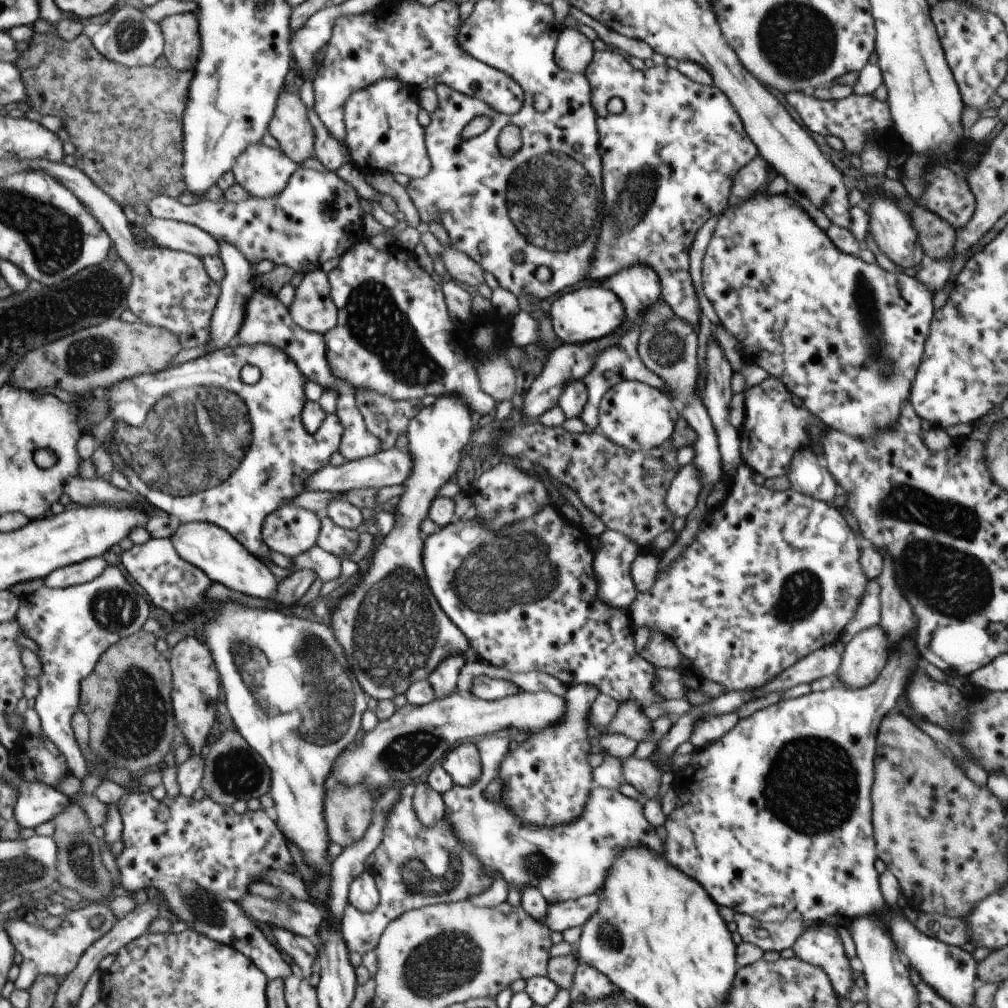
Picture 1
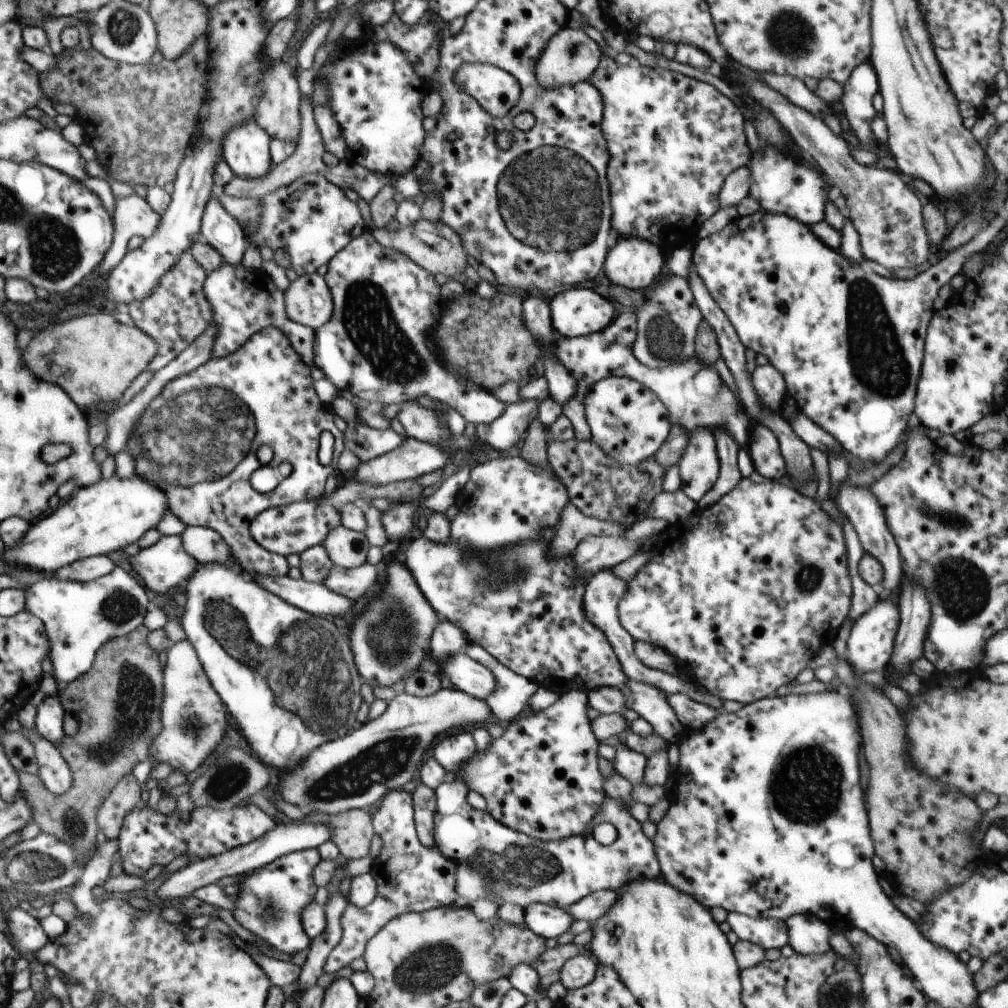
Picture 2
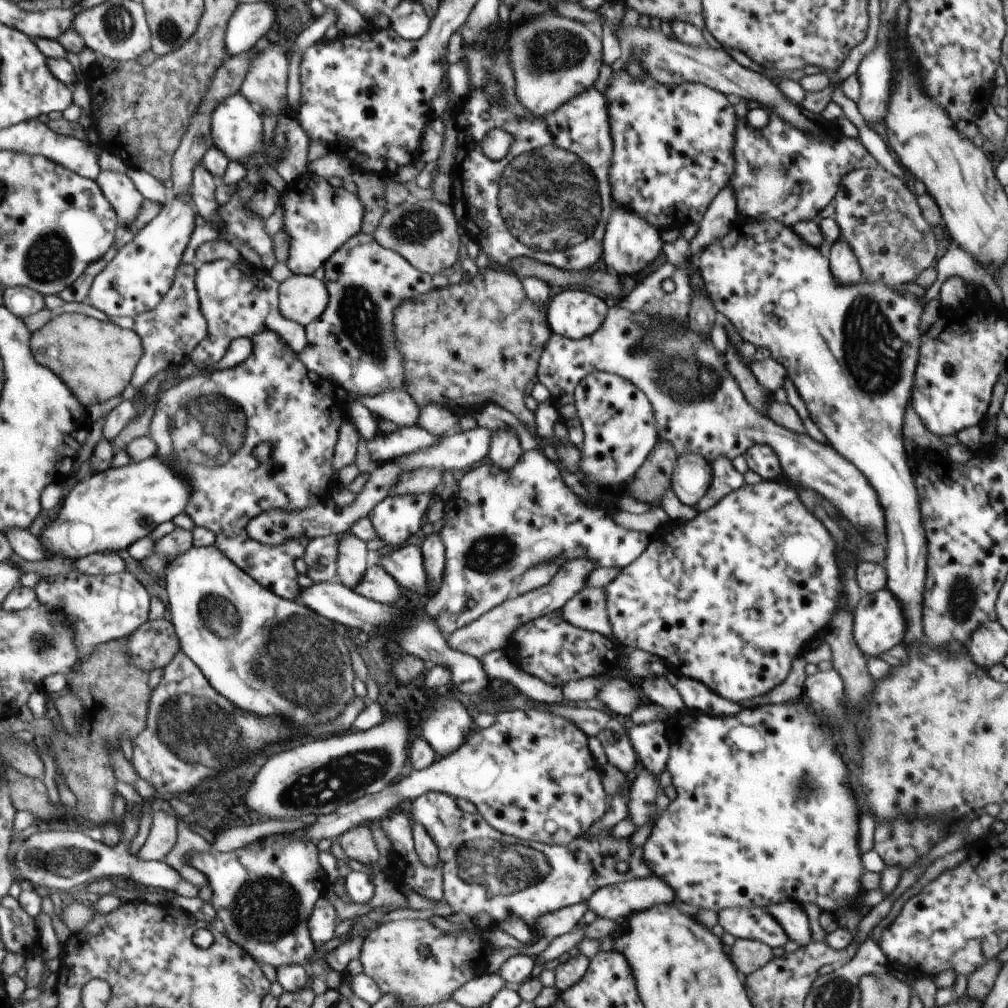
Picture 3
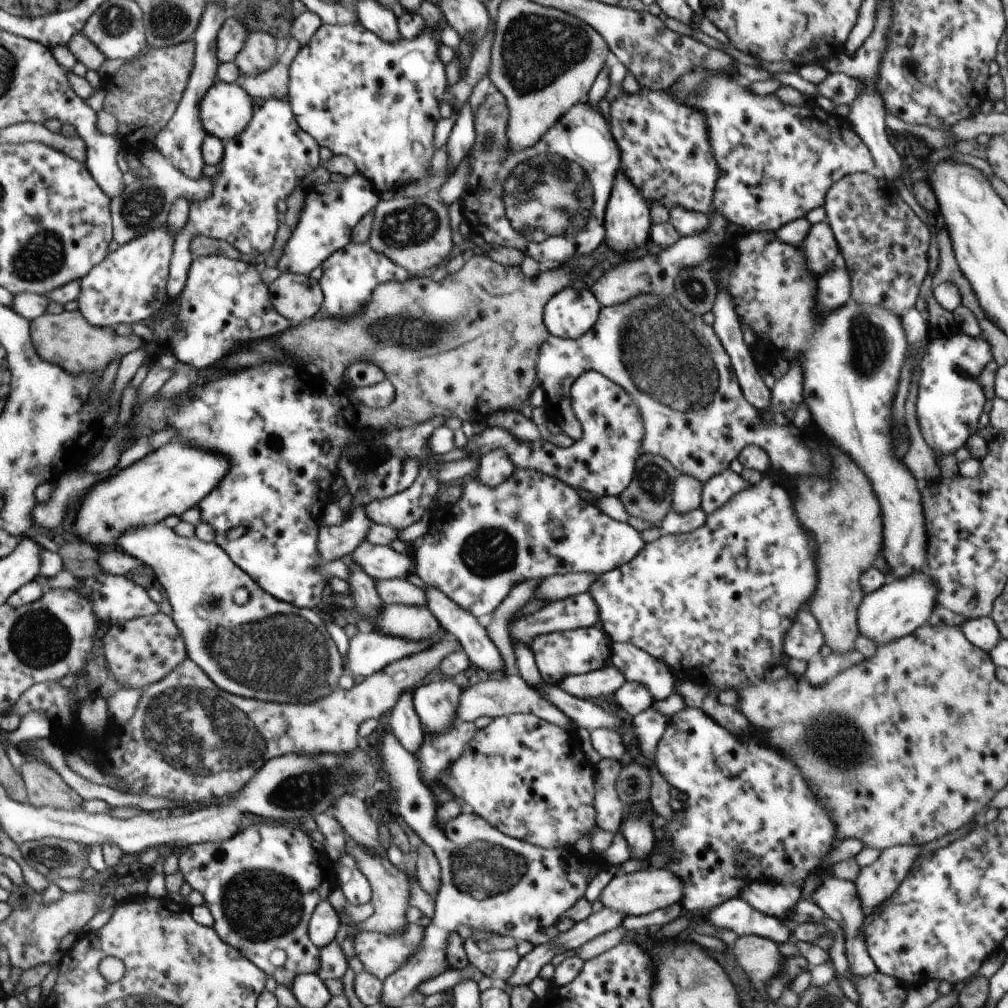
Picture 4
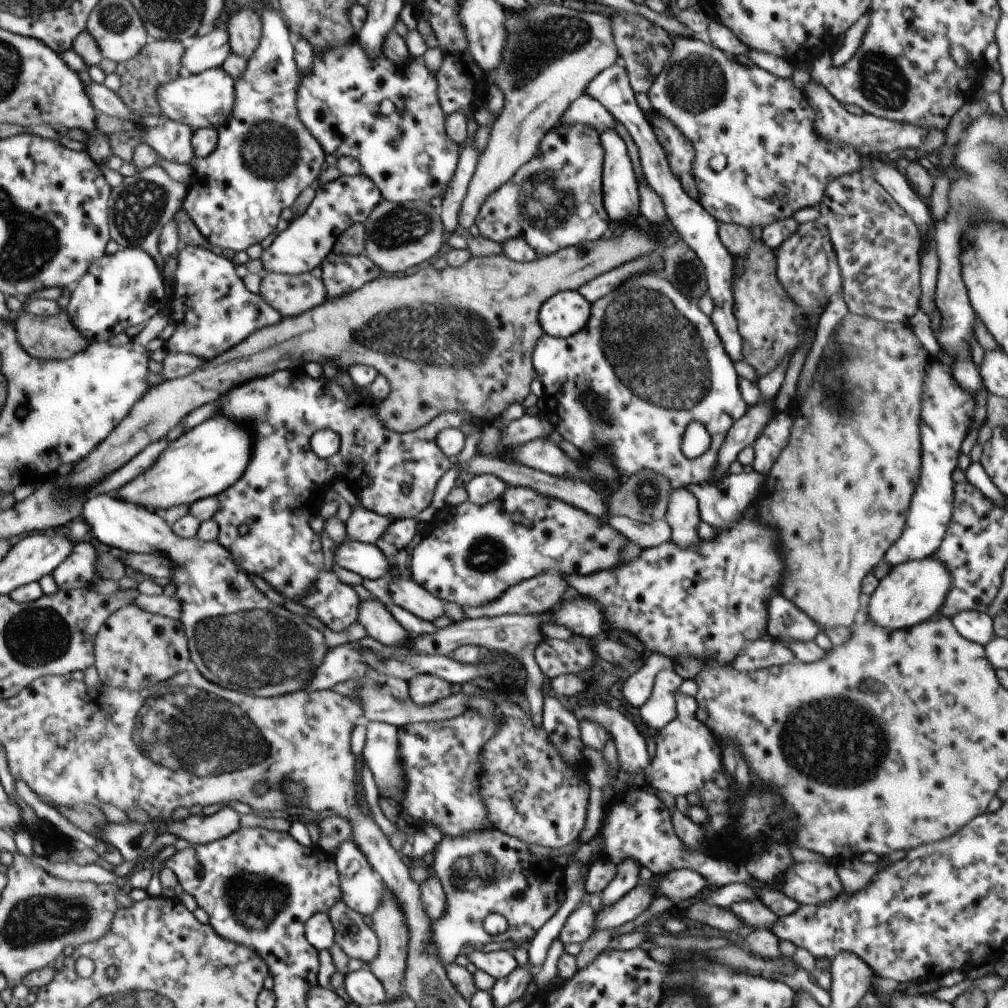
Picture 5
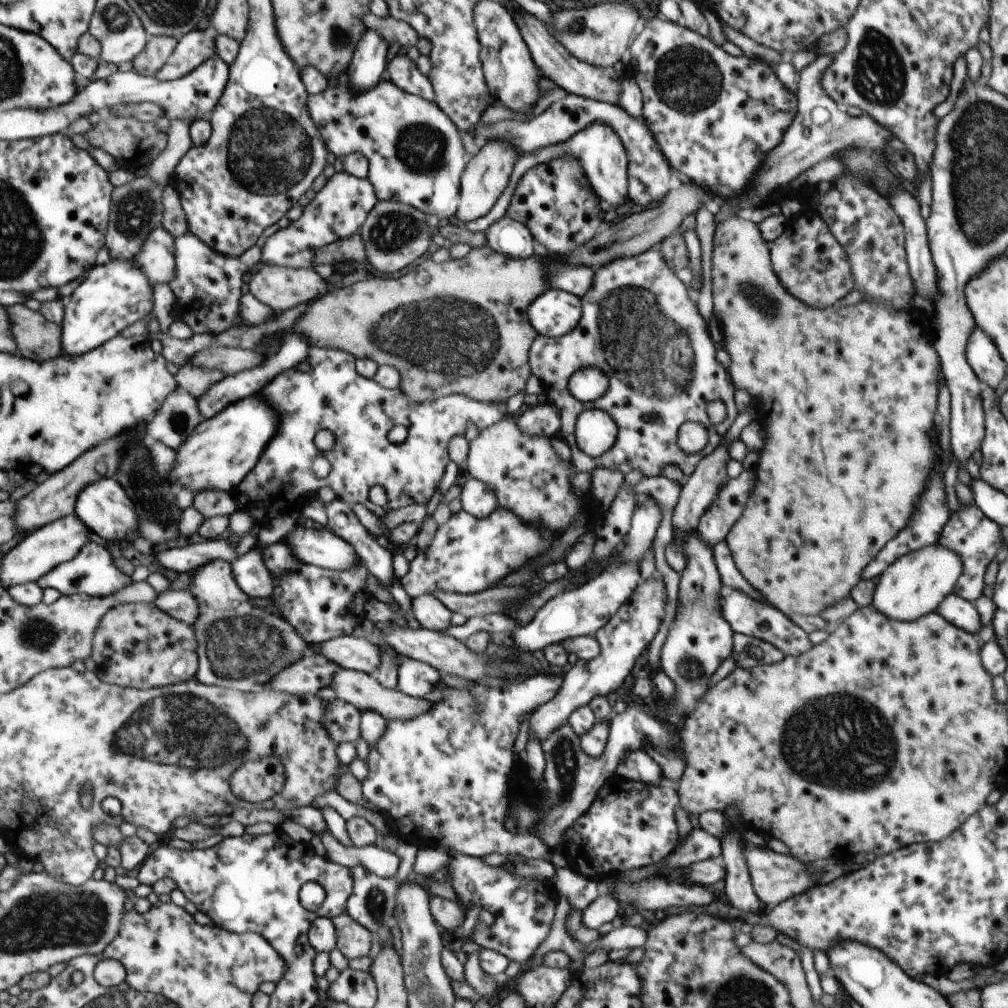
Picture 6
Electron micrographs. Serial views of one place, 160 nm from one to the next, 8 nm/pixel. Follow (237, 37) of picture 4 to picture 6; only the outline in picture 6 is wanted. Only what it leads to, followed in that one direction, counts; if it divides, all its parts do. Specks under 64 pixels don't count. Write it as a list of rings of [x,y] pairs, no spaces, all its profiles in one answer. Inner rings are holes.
[[[192,31],[180,39],[167,64],[154,77],[161,81],[173,80],[179,83],[183,76],[208,60],[214,50],[216,50],[214,37],[205,36],[202,31]]]

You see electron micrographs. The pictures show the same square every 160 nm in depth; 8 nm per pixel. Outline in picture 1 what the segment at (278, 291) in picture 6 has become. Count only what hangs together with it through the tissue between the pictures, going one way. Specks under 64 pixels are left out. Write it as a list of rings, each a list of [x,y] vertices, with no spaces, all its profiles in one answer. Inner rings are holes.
[[[321,269],[306,274],[294,289],[294,302],[288,310],[290,317],[303,330],[324,335],[337,324],[338,308],[331,301],[327,274]]]

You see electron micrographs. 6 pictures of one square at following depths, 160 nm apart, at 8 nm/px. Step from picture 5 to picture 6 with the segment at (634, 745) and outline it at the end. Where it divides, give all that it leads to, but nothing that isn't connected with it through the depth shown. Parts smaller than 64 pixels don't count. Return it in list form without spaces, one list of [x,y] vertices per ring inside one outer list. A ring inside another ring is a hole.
[[[644,749],[627,752],[618,763],[615,775],[647,785],[662,786],[667,783],[660,765]]]

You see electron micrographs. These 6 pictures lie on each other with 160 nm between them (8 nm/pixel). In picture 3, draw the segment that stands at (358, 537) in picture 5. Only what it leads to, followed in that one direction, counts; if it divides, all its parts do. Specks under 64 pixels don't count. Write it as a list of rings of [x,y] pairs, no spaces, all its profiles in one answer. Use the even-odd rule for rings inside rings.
[[[342,534],[320,536],[310,541],[304,552],[304,562],[308,565],[306,575],[314,583],[337,580],[338,542]]]

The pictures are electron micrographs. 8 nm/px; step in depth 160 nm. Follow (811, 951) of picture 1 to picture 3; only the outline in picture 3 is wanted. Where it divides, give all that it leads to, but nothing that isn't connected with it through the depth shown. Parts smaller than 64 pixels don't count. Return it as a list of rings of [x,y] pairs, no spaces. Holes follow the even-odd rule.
[[[784,900],[784,902],[772,904],[772,906],[768,906],[768,913],[782,926],[789,940],[797,942],[800,947],[807,946],[811,943],[810,922],[808,922],[808,916],[805,910],[798,902],[794,900]]]

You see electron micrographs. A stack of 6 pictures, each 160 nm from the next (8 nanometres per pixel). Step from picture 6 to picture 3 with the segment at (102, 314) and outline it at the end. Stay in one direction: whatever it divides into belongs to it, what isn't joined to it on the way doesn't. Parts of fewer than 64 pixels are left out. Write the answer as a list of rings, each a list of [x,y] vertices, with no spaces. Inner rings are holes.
[[[188,194],[164,203],[160,214],[137,232],[131,242],[122,246],[94,278],[86,302],[108,317],[134,318],[157,308],[182,265],[182,254],[194,232],[197,213]]]

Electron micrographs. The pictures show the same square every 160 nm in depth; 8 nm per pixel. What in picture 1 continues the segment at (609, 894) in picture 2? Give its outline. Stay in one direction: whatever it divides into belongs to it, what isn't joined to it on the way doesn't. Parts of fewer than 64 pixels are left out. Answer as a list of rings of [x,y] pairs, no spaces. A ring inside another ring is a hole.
[[[598,893],[582,896],[575,900],[556,902],[548,905],[548,912],[543,924],[553,932],[563,932],[568,928],[583,926],[588,918],[600,908],[600,896]]]

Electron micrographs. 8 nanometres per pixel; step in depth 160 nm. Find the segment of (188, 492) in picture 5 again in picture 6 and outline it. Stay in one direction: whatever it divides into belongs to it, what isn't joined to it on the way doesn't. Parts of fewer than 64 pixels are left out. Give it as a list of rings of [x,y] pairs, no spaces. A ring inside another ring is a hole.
[[[256,396],[230,403],[215,417],[202,419],[196,430],[177,448],[176,458],[172,468],[167,472],[167,479],[180,488],[189,488],[194,494],[200,491],[215,490],[230,492],[244,480],[244,477],[252,470],[267,442],[277,434],[279,416],[277,412],[268,406],[266,402],[258,400]]]

